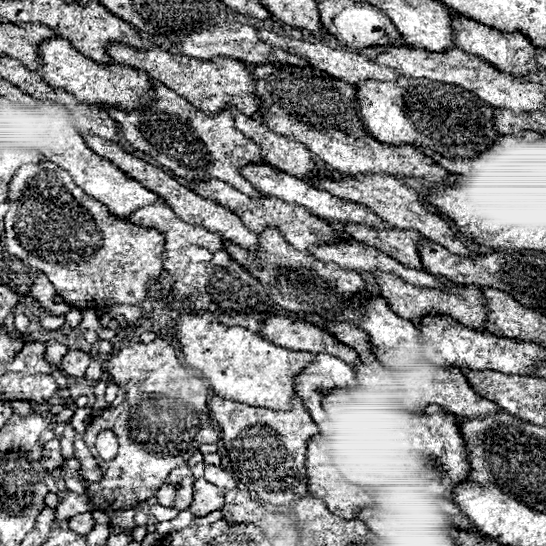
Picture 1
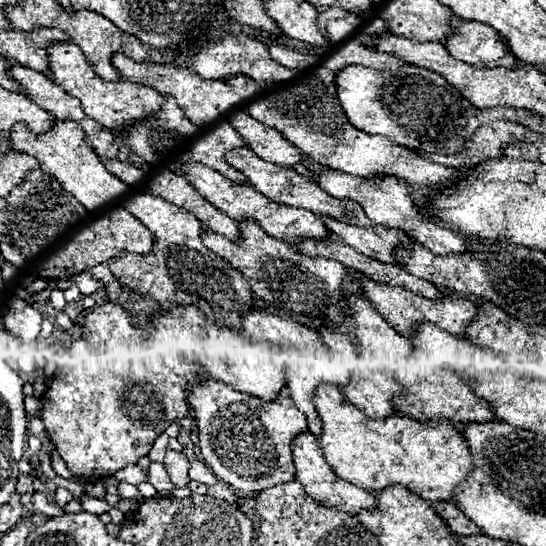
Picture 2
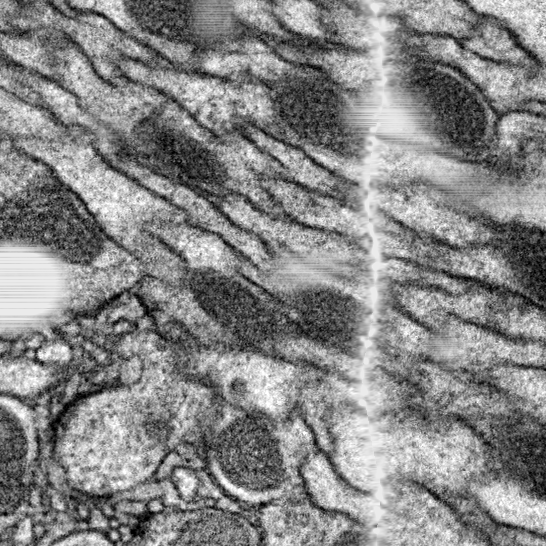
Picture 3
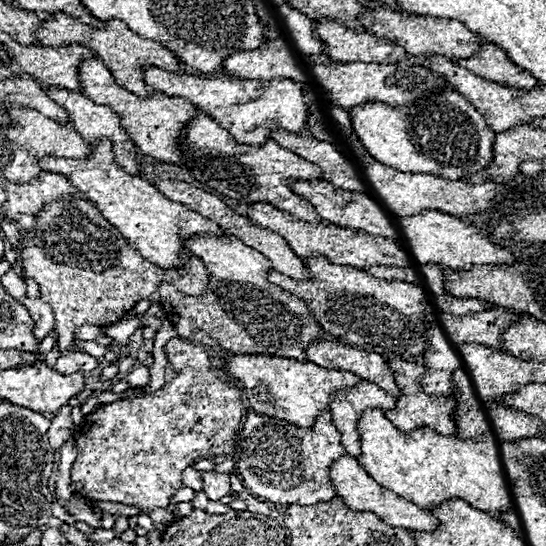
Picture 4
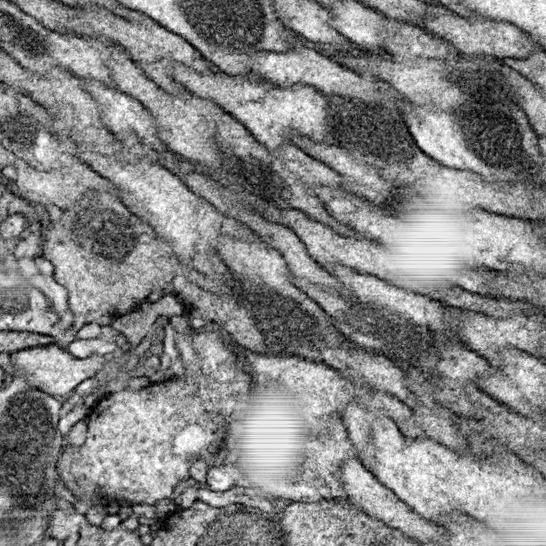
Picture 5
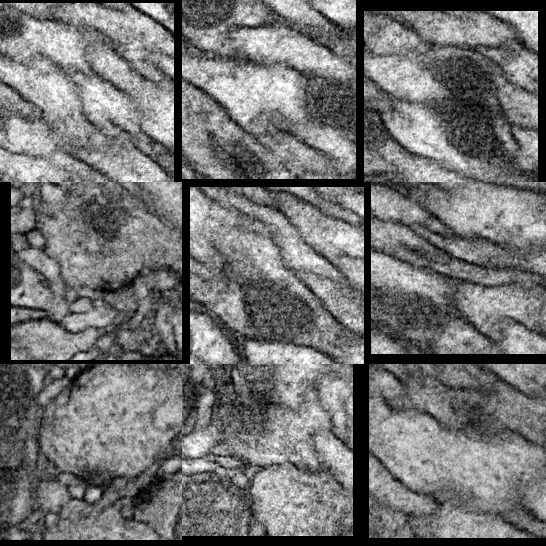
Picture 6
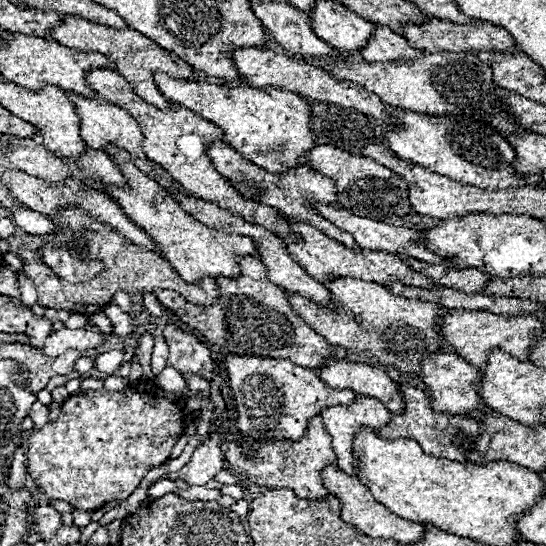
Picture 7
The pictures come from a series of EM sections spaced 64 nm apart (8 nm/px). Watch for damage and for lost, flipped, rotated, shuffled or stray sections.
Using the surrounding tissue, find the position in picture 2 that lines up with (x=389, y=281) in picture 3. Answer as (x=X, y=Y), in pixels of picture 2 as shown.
(x=374, y=286)

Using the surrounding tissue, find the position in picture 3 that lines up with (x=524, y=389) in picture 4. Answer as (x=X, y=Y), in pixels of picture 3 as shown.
(x=517, y=373)

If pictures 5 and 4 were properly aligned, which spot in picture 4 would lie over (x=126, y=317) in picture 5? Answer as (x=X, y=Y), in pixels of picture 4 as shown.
(x=114, y=330)

